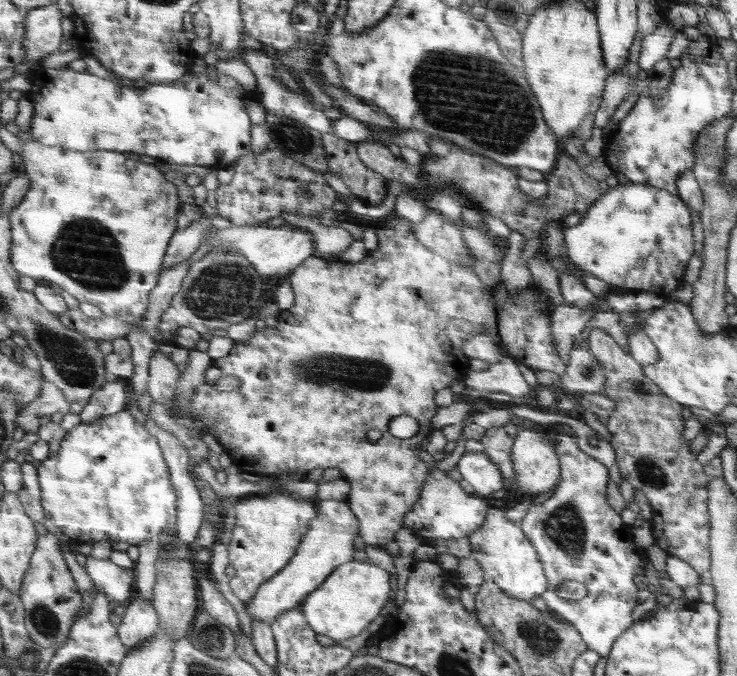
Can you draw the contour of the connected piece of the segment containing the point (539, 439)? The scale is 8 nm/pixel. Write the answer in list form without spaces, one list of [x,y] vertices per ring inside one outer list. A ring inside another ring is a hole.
[[[520,430],[512,453],[514,480],[521,493],[536,497],[559,482],[560,462],[547,431]]]

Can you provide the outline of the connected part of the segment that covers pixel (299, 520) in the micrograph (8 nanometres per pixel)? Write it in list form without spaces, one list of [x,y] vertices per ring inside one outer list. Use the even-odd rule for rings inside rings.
[[[283,493],[262,494],[238,500],[234,514],[236,523],[232,528],[229,544],[229,564],[236,570],[229,586],[234,596],[248,603],[257,594],[261,585],[278,574],[297,554],[300,540],[310,530],[310,521],[317,517],[317,500],[296,498]]]

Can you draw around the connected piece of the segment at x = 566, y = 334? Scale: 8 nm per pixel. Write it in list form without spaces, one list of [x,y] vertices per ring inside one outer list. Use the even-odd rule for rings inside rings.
[[[592,304],[590,308],[576,308],[576,306],[554,307],[550,314],[553,320],[553,329],[551,330],[554,338],[554,346],[558,351],[561,362],[568,366],[570,362],[570,350],[573,342],[579,339],[579,333],[584,330],[587,322],[598,312],[597,304]]]

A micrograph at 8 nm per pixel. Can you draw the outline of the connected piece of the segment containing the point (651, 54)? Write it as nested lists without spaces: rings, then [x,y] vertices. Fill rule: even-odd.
[[[664,14],[659,25],[653,34],[642,39],[638,66],[644,72],[652,70],[656,62],[666,59],[666,52],[674,40],[674,34],[678,31],[673,28],[673,24]]]

